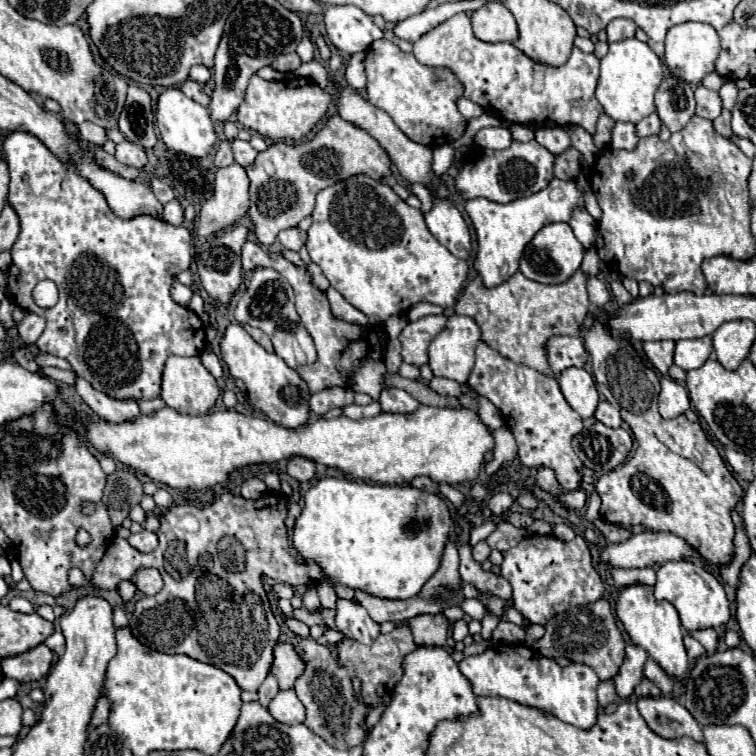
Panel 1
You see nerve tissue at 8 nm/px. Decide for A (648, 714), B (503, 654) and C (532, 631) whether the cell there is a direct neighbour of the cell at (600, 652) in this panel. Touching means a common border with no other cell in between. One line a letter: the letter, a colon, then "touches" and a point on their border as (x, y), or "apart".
A: apart
B: touches (589, 667)
C: touches (541, 636)

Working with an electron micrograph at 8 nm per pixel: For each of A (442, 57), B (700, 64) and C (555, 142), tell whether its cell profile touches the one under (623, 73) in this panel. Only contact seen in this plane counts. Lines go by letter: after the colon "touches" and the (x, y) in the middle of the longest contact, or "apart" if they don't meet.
A: touches (596, 87)
B: touches (664, 65)
C: apart

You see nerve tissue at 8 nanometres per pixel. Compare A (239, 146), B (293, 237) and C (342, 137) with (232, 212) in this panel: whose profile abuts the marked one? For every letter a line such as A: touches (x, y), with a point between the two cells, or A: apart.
A: touches (240, 165)
B: apart
C: touches (248, 191)

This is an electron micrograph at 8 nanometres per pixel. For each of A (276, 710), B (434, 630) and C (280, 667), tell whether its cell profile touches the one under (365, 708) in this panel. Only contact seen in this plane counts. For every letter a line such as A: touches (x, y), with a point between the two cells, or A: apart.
A: touches (301, 703)
B: touches (411, 634)
C: touches (303, 663)

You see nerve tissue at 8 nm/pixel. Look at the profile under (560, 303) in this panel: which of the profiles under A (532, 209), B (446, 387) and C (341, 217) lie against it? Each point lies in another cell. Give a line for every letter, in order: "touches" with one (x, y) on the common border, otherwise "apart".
A: touches (495, 285)
B: apart
C: touches (459, 295)

